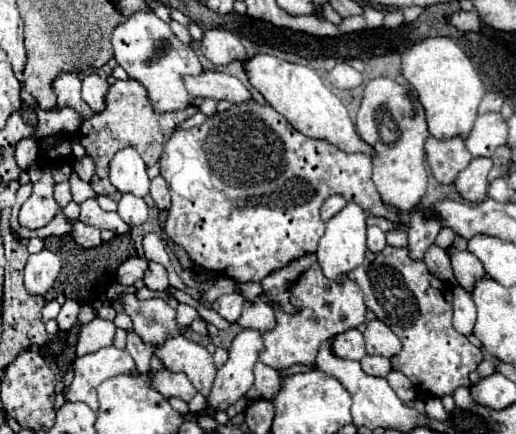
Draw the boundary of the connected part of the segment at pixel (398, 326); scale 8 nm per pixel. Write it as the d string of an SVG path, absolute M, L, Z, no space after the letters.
M386 245L382 253L366 253L360 267L348 279L364 291L364 303L402 341L402 353L392 357L392 369L404 373L426 395L452 395L456 387L468 387L468 375L482 361L482 351L452 327L452 289L436 279L422 261L414 261L408 249Z

